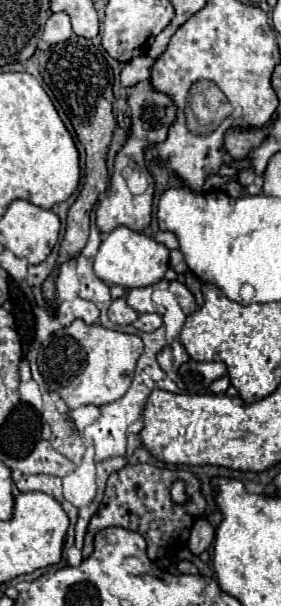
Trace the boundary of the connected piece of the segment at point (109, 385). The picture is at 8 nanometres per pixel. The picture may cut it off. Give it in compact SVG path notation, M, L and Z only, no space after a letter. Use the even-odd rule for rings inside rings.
M76 319L70 327L60 329L42 345L38 355L38 371L46 379L48 391L58 393L68 409L82 405L102 407L126 393L142 349L144 345L138 335L120 333L100 325L86 325Z

